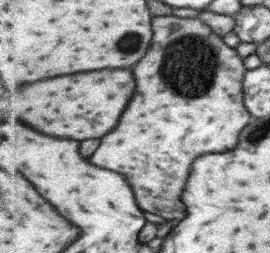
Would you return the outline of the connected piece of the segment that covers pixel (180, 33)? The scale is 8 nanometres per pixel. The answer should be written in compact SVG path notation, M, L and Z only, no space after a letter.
M155 16L153 32L155 36L149 54L135 66L137 98L133 98L125 118L121 118L121 126L117 126L109 138L101 140L103 144L93 154L91 162L125 174L137 194L137 202L141 202L145 212L159 214L167 220L183 220L187 216L187 208L181 194L187 186L189 170L195 158L209 152L233 150L239 144L241 130L253 118L243 104L244 78L248 70L245 60L237 55L237 50L203 20L177 16L169 20L169 16Z

